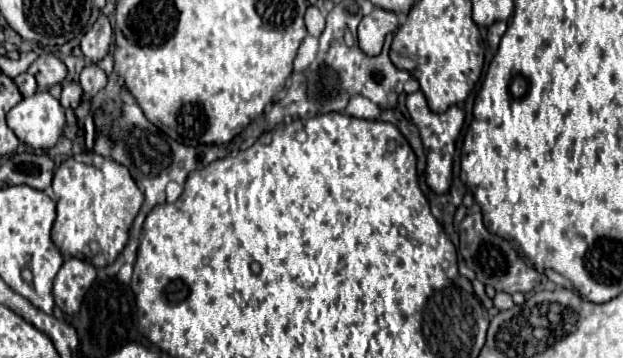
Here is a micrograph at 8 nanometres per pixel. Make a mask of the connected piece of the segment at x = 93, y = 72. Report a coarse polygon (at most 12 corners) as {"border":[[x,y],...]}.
{"border":[[84,67],[80,85],[88,101],[106,87],[100,67]]}

